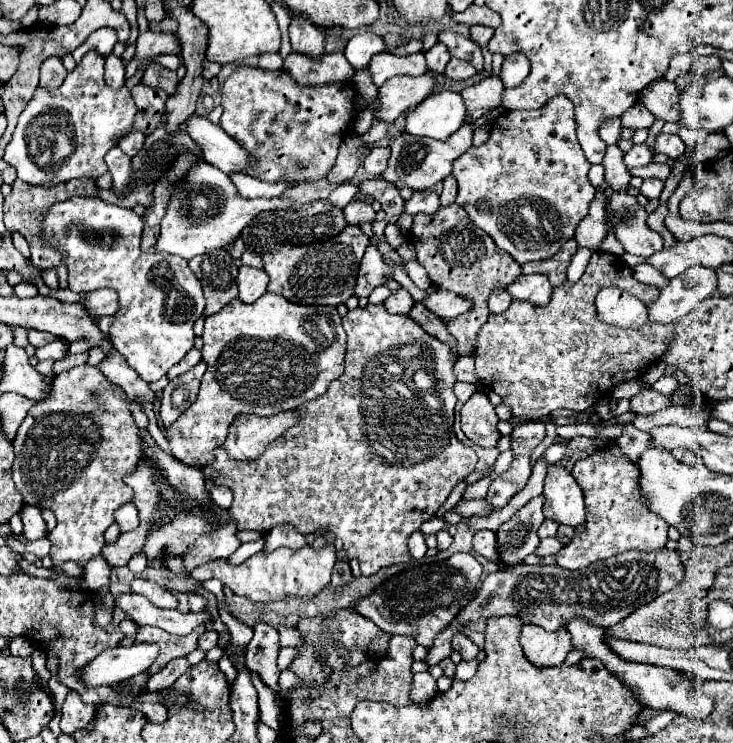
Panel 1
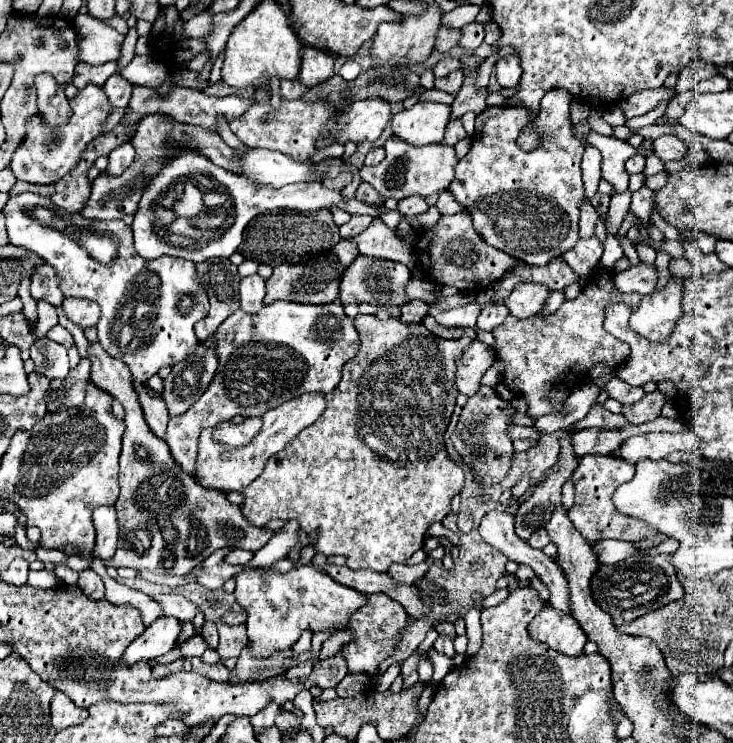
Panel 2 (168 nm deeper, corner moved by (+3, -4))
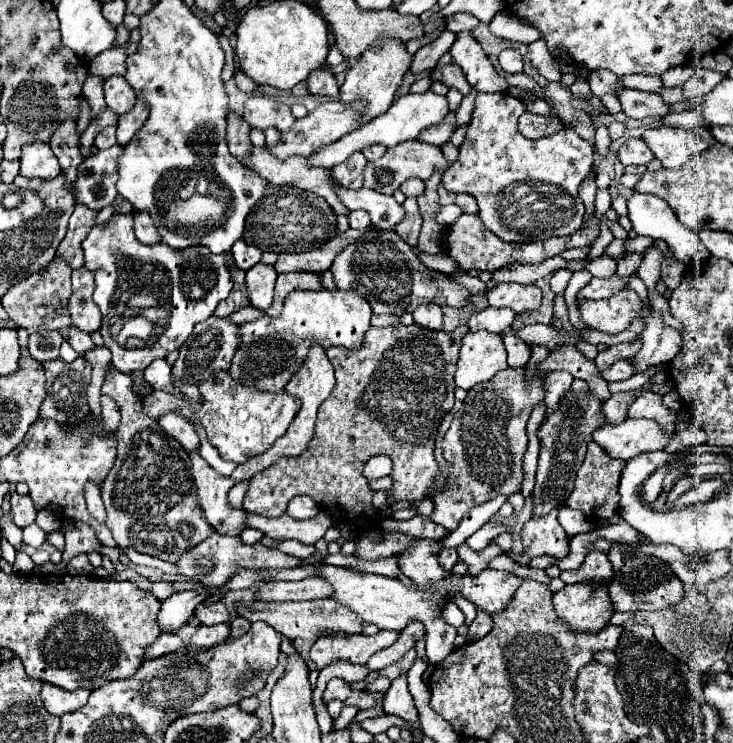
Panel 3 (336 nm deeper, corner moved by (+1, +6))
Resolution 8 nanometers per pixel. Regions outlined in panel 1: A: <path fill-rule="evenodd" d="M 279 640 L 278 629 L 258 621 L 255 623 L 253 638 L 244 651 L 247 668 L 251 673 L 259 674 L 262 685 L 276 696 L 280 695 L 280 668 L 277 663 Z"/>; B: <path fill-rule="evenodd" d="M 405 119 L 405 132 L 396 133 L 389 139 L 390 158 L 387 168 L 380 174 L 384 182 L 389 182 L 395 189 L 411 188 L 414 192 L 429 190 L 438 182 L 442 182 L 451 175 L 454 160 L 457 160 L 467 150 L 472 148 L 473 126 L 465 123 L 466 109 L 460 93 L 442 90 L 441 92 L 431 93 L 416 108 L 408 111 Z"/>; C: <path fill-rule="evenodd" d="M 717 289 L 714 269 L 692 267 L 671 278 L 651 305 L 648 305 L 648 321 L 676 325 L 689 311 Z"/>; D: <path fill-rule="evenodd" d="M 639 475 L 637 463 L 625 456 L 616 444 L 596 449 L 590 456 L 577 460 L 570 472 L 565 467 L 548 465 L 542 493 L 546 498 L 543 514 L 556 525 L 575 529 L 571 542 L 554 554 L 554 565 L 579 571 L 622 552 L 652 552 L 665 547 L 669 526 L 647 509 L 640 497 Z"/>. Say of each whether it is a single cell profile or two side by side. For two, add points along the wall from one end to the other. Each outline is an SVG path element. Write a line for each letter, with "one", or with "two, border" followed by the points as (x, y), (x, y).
A: one
B: two, border (464, 123), (443, 140), (414, 135), (405, 131)
C: one
D: two, border (570, 472), (583, 494), (585, 513), (583, 526), (575, 531)

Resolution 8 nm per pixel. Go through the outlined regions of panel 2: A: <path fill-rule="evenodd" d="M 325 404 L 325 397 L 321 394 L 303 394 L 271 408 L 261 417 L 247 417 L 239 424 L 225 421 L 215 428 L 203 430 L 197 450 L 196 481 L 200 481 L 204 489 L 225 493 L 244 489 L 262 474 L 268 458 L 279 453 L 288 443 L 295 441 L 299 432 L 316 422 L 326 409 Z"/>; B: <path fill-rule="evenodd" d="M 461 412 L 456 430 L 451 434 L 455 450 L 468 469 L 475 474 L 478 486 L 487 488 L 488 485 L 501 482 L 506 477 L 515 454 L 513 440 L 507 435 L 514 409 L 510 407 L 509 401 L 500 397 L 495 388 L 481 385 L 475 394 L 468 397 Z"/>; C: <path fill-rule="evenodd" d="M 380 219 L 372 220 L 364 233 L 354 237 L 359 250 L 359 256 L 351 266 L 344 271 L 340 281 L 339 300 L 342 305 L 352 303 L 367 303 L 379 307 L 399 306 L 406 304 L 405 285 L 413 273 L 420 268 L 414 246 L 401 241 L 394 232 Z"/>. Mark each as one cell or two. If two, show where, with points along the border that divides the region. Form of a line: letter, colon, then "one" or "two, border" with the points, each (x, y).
A: two, border (261, 417), (261, 425), (253, 438), (237, 448), (214, 440), (214, 428)
B: one
C: two, border (359, 255), (364, 254), (380, 259), (398, 261), (403, 263), (412, 273)

